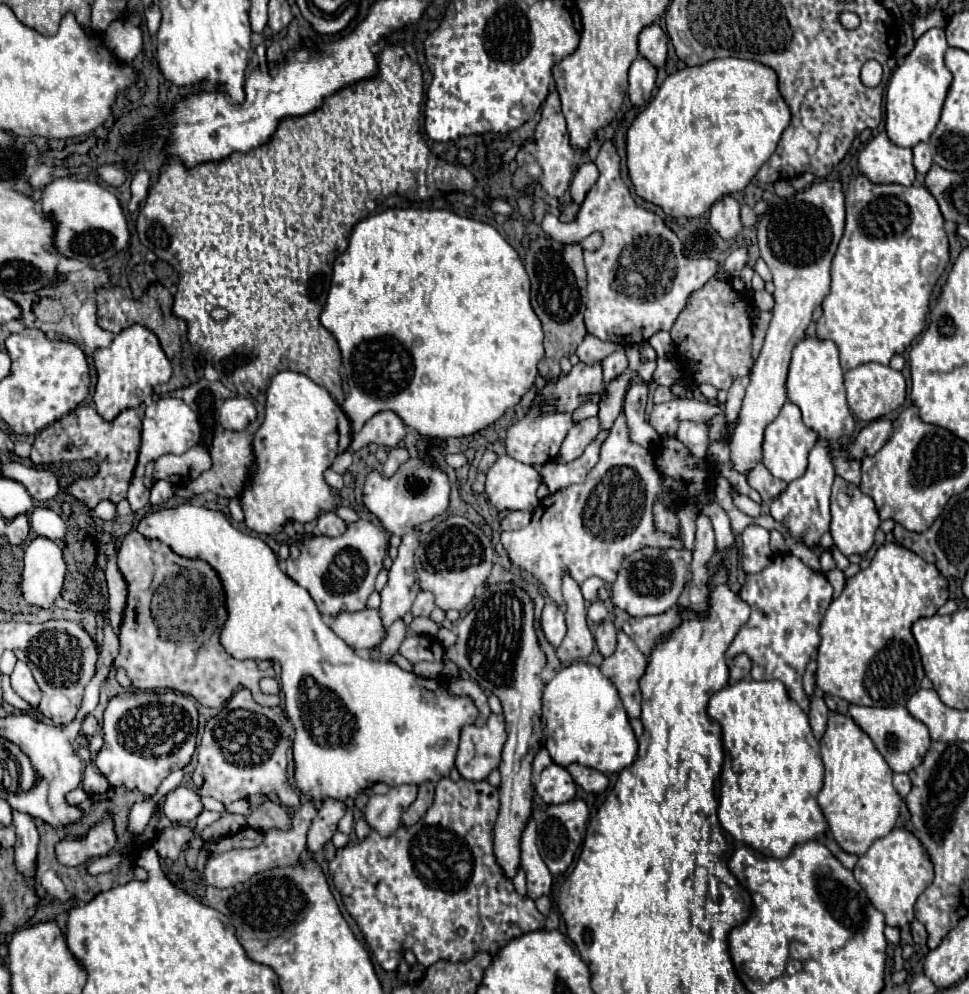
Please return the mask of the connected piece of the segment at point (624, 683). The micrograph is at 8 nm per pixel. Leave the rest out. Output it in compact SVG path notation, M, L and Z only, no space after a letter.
M623 631L617 633L617 651L603 659L601 673L617 687L623 707L629 717L641 715L641 691L639 679L645 673L647 657L635 647L635 643Z

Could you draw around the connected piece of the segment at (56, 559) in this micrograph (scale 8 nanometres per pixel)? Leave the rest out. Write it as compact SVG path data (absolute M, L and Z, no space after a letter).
M37 537L29 543L23 557L23 571L17 589L29 605L51 609L55 599L61 597L65 561L55 541Z

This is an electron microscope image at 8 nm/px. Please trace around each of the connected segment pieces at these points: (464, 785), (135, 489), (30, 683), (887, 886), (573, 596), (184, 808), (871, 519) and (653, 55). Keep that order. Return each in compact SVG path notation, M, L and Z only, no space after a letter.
M441 779L437 783L437 789L435 789L435 801L431 805L431 809L425 813L425 817L421 821L417 821L415 825L411 827L399 827L395 835L391 837L381 837L377 831L371 829L369 837L361 843L355 843L355 845L347 845L343 849L337 849L337 855L335 859L329 863L329 875L337 887L337 891L341 893L341 899L343 899L343 905L347 909L347 913L355 919L355 923L359 925L359 929L363 931L375 959L379 961L379 965L385 969L385 971L395 971L398 968L398 964L401 960L401 953L403 951L413 951L417 961L423 965L423 967L429 967L441 959L445 961L469 961L475 953L481 953L481 951L493 951L495 947L499 947L501 943L507 943L509 939L525 933L525 931L537 931L545 925L545 915L541 915L533 903L533 899L529 897L523 897L515 891L511 879L503 873L503 869L497 865L497 859L495 859L495 853L493 853L493 825L495 825L495 819L499 815L499 791L489 785L487 781L481 781L481 783L471 783L467 779L459 779L457 783L451 781L451 779Z
M137 477L131 479L127 499L129 499L133 511L139 511L149 505L149 489L143 485L143 479L137 479Z
M17 661L15 669L11 673L11 687L21 699L25 699L33 707L37 707L37 703L41 701L41 689L37 687L29 667L25 663L21 663L21 661Z
M893 829L889 835L877 839L869 851L859 857L853 873L859 885L865 889L869 901L885 915L887 925L903 927L915 919L913 905L933 881L933 863L929 863L925 849L913 833L905 829Z
M567 575L563 579L563 597L567 603L567 613L565 613L567 635L563 643L557 647L557 657L563 665L569 665L577 659L587 659L595 647L595 639L585 623L585 605L583 605L581 589Z
M177 787L169 795L165 795L161 803L161 811L169 821L189 823L203 811L203 803L193 789Z
M837 477L833 483L833 493L831 493L831 537L835 547L847 557L853 553L859 553L859 555L867 553L873 547L873 539L875 539L875 531L879 523L881 521L879 521L873 499L861 493L857 485L845 483L845 479Z
M653 23L639 35L639 55L643 55L655 69L659 69L665 65L668 43L669 38L665 31L657 23Z

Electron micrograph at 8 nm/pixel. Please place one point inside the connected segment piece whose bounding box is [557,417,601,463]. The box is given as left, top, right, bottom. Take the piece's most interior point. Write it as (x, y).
(582, 434)

